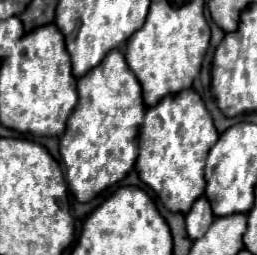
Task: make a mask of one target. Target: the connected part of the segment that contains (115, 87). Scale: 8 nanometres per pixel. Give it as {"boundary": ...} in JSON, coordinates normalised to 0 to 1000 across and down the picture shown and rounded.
{"boundary":[[[432,196],[385,259],[307,306],[307,400],[237,533],[237,620],[261,659],[261,722],[307,792],[362,784],[385,753],[479,706],[533,627],[541,486],[564,455],[541,314],[494,267],[471,196]]]}

